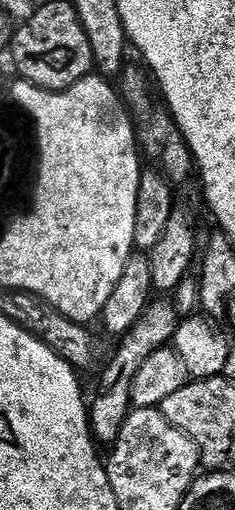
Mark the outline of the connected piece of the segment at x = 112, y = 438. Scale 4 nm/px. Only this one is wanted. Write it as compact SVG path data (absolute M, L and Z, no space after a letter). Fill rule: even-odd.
M155 298L148 303L139 321L131 327L126 336L118 341L119 349L112 354L111 361L107 365L106 363L102 365L103 373L99 376L95 397L90 397L87 409L87 423L91 426L92 437L100 445L115 445L121 434L121 426L125 426L127 415L133 411L131 384L137 370L141 368L141 362L145 362L145 358L149 358L149 354L153 354L158 348L172 343L177 325L177 309L174 303L167 301L166 304L163 300L166 299Z

